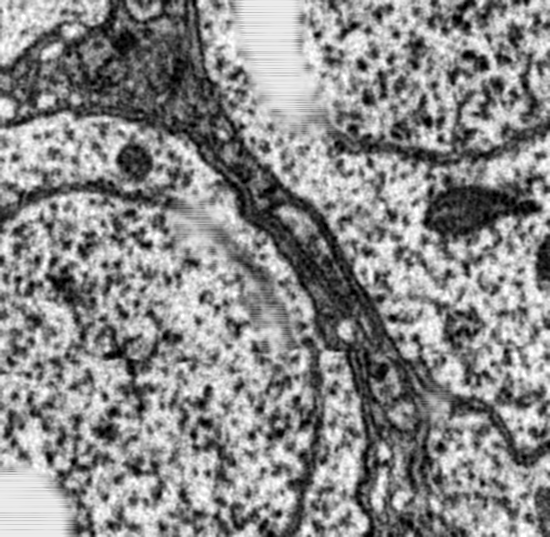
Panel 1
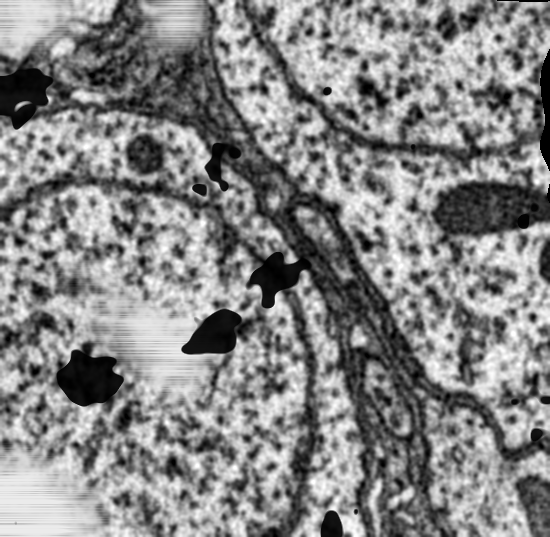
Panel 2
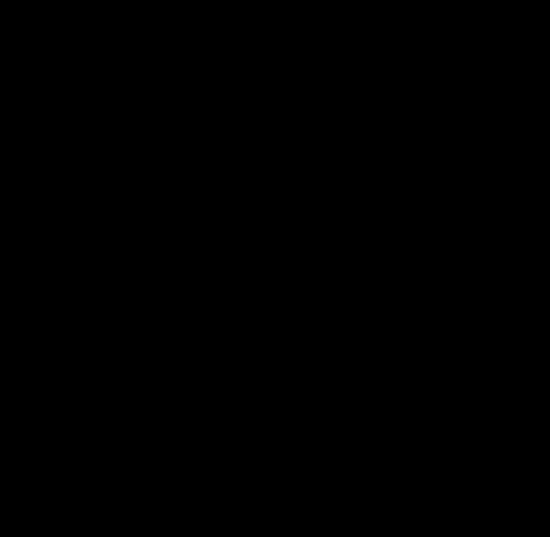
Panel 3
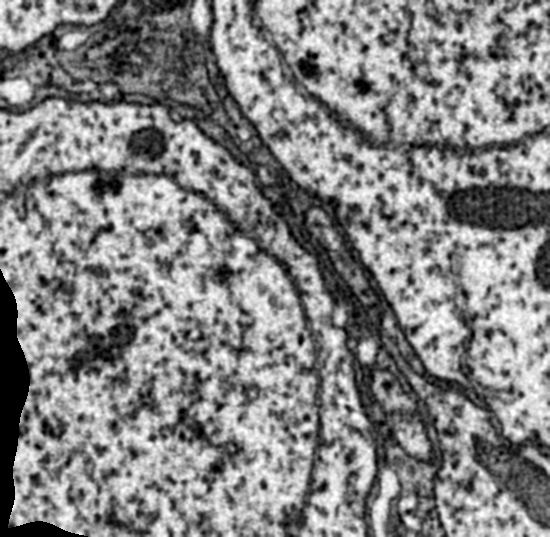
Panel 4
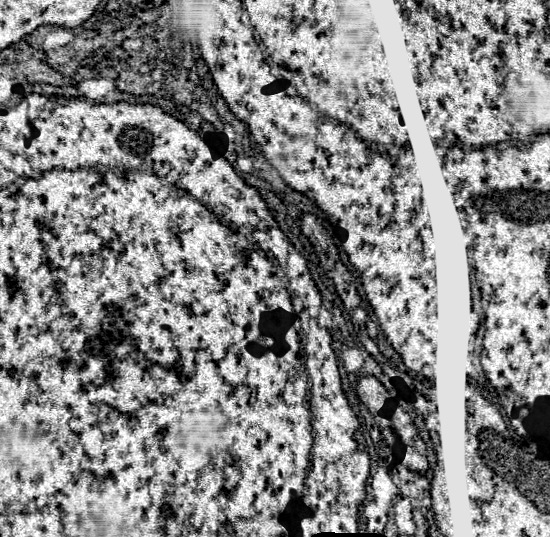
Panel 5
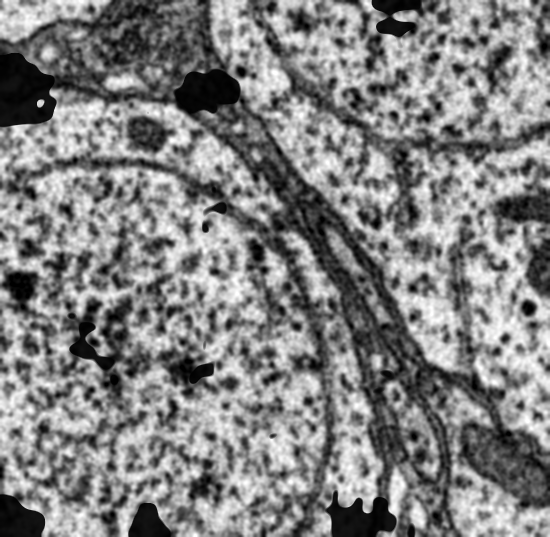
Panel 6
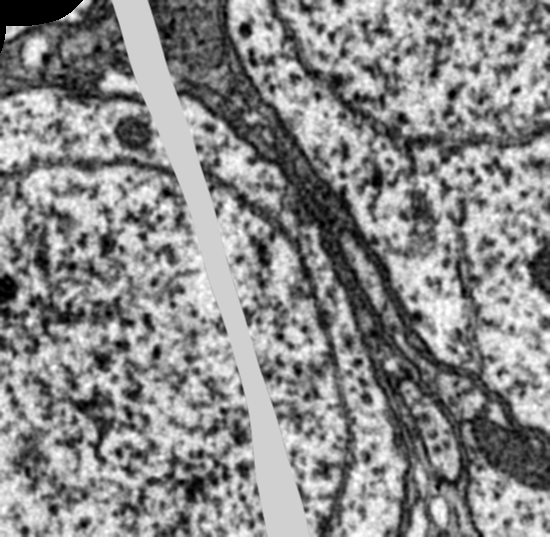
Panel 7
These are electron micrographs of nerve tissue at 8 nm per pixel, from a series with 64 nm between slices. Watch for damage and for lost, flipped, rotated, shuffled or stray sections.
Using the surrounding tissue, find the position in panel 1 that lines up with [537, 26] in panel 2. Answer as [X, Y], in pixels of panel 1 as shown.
[527, 27]

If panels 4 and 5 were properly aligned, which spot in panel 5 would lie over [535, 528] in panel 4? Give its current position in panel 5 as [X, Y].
[543, 527]

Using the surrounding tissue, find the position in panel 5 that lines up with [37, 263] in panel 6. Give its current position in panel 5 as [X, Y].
[31, 264]

